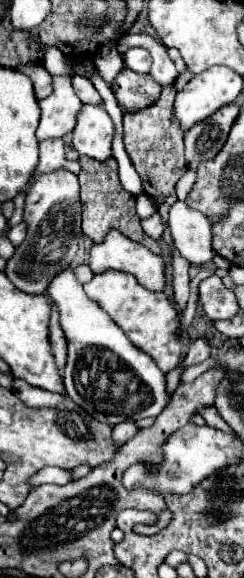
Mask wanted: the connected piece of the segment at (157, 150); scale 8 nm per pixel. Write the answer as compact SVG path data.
M168 85L162 89L162 95L154 105L150 105L138 113L124 115L124 147L126 147L126 153L128 153L134 169L138 171L138 175L152 189L148 193L156 199L154 203L158 205L156 209L160 211L164 223L166 223L166 213L170 211L174 201L178 201L176 193L174 193L174 185L186 171L182 129L178 125L178 119L174 117L174 97L176 97L174 85Z

